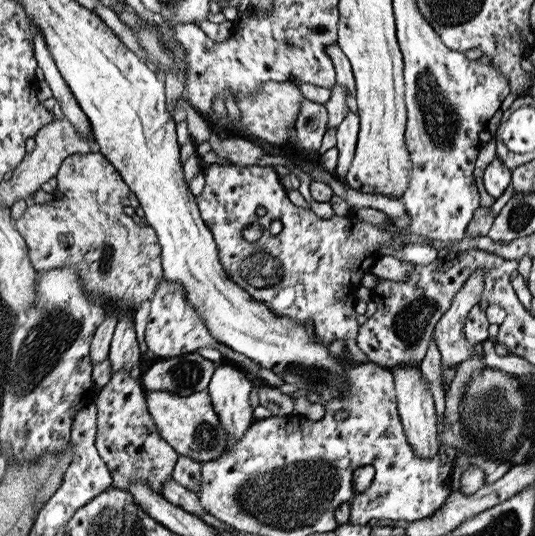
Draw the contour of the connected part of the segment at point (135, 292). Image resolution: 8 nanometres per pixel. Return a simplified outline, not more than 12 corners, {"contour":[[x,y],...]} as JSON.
{"contour":[[100,152],[68,156],[16,220],[36,272],[80,266],[136,310],[164,280],[152,226]]}

